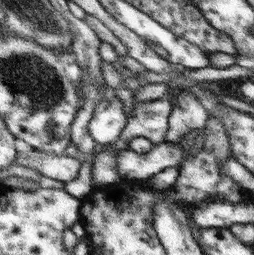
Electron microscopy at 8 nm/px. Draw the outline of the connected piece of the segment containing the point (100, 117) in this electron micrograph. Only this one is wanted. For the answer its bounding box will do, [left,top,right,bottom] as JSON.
[90,94,129,145]

